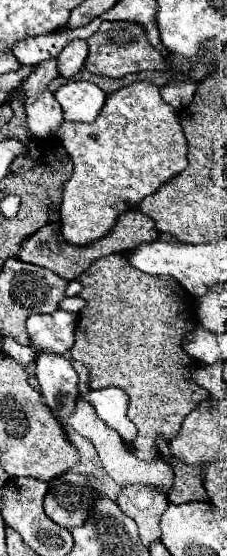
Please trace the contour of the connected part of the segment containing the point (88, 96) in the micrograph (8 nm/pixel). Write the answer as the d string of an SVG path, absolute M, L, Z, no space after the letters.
M67 81L57 89L57 101L67 121L93 123L105 105L105 93L89 81Z

